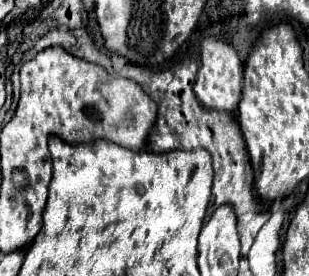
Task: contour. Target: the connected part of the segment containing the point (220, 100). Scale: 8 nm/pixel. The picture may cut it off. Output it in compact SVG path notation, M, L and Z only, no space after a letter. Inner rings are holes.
M205 37L201 41L201 65L195 79L195 95L207 109L219 111L235 111L241 99L241 81L243 81L243 65L231 43L223 43L217 37Z

